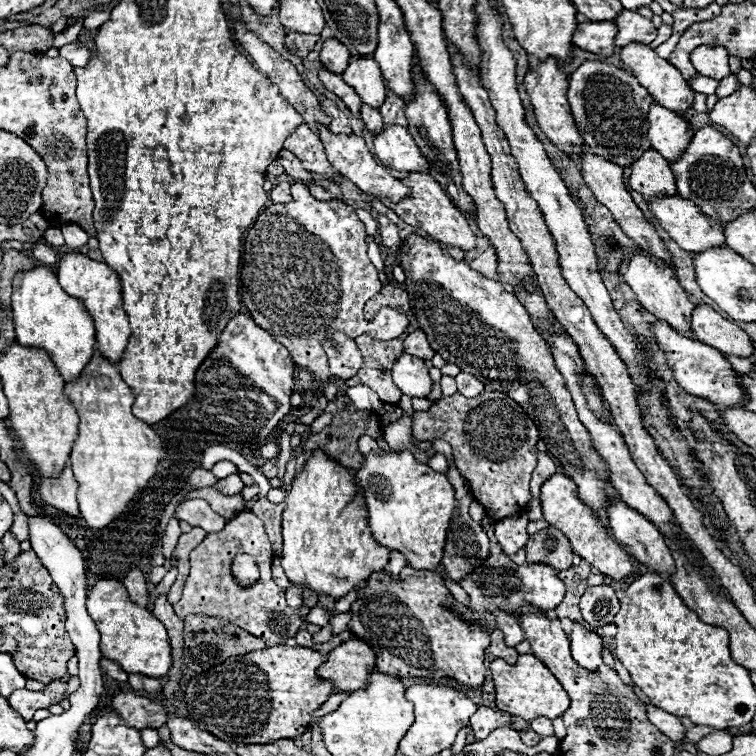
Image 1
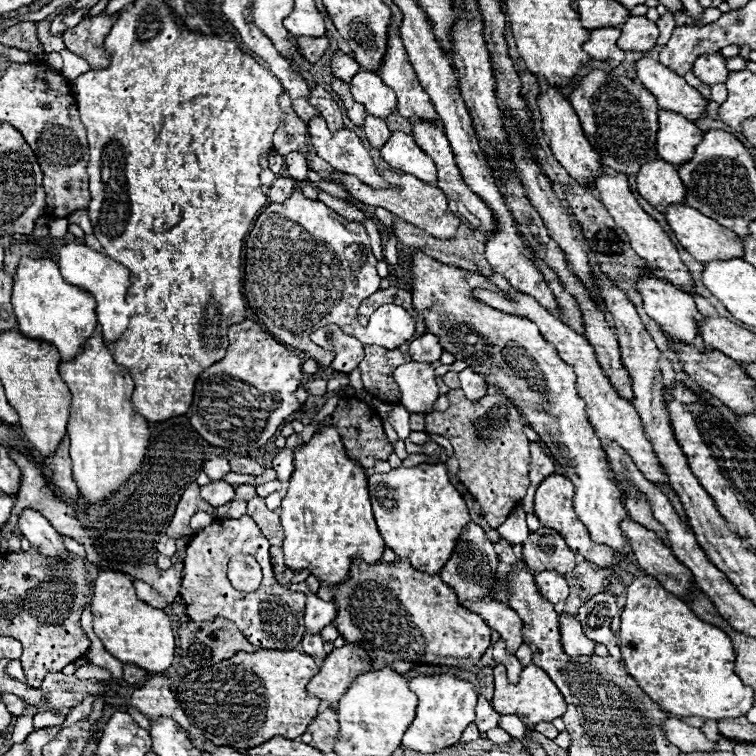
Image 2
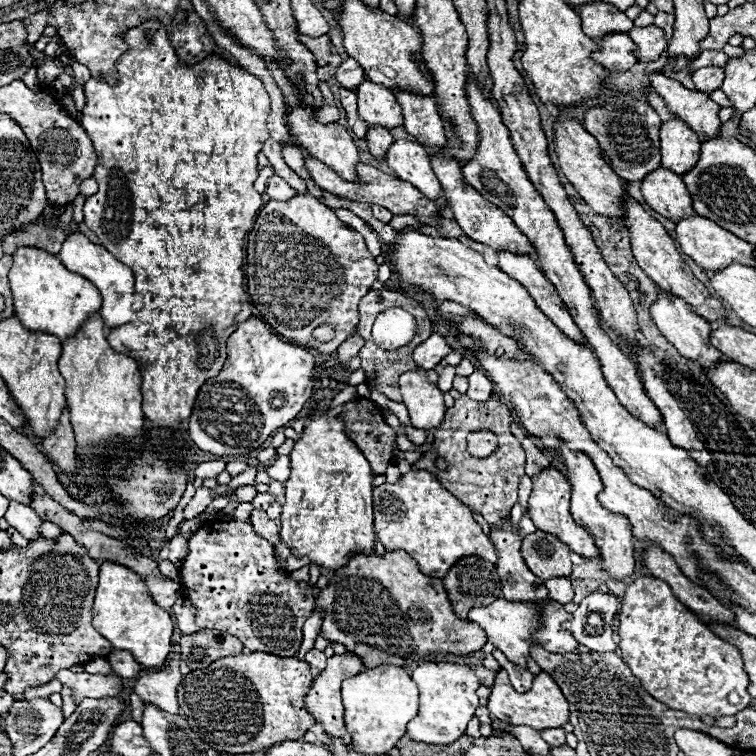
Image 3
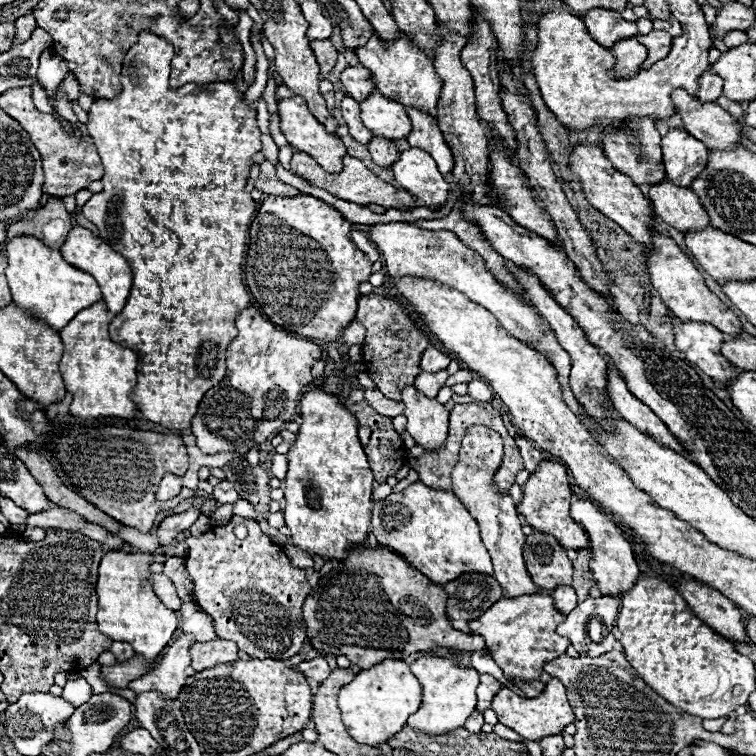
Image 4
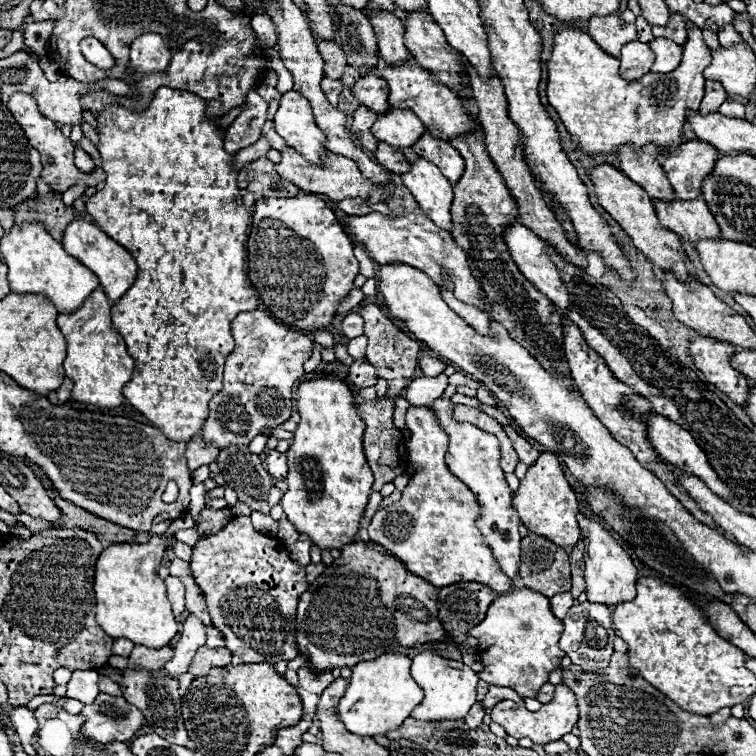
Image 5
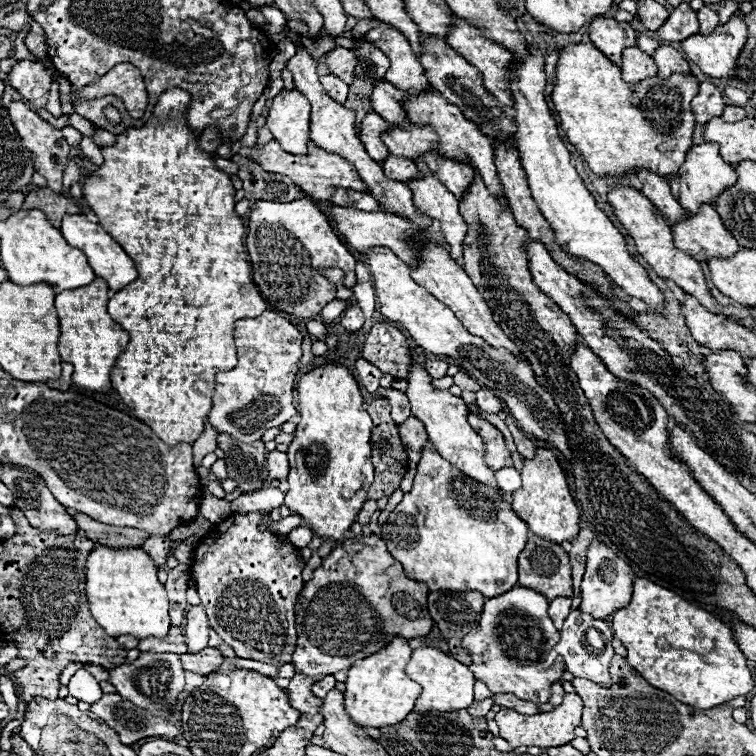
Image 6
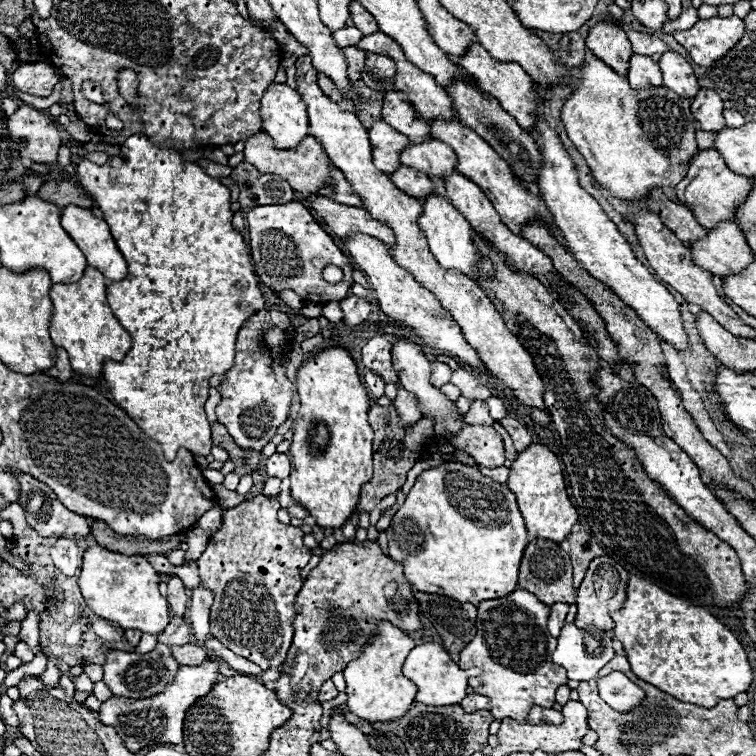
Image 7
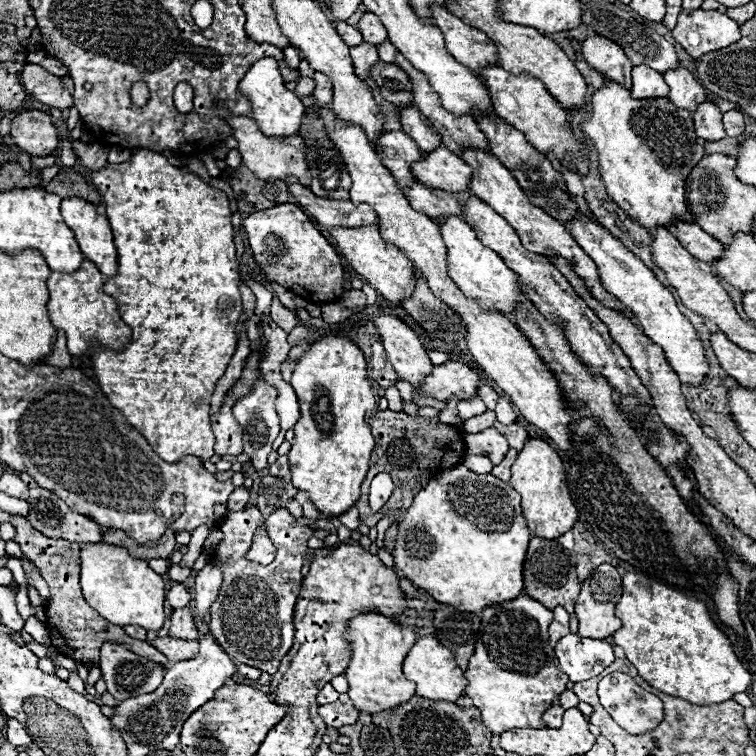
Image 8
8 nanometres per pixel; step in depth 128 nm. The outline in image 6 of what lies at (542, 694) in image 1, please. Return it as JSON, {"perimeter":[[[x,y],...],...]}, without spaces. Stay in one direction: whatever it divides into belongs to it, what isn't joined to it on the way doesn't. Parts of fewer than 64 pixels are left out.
{"perimeter":[[[566,694],[564,702],[560,706],[556,706],[552,712],[544,712],[544,714],[536,714],[536,716],[524,716],[518,714],[510,708],[502,708],[496,714],[496,722],[500,726],[500,738],[508,740],[512,748],[520,748],[520,746],[538,746],[538,748],[554,748],[554,746],[564,746],[570,744],[576,734],[574,730],[580,726],[580,718],[582,718],[582,700],[576,694]]]}

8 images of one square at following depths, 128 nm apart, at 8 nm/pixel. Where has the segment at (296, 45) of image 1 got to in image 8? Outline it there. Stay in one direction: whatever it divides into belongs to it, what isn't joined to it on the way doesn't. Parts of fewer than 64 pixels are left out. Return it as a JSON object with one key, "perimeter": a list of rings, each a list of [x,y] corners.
{"perimeter":[[[362,42],[360,46],[352,46],[350,56],[354,60],[354,72],[362,80],[370,78],[370,66],[376,66],[380,62],[378,50],[374,46],[370,46],[368,42]]]}

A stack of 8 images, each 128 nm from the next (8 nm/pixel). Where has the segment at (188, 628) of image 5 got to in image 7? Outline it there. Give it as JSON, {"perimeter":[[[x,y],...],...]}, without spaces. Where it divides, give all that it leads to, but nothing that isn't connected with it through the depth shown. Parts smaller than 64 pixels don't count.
{"perimeter":[[[200,584],[198,588],[192,590],[192,602],[190,602],[190,624],[192,624],[192,634],[198,644],[202,644],[208,638],[208,618],[210,618],[210,606],[212,606],[214,594]]]}

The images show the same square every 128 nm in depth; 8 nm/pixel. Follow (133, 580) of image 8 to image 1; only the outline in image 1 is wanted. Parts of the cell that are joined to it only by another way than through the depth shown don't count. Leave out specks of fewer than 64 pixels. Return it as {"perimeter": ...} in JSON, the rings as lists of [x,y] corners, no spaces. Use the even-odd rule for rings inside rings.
{"perimeter":[[[232,474],[232,476],[228,476],[228,478],[218,480],[218,482],[214,484],[214,488],[216,488],[218,492],[222,492],[224,496],[234,496],[234,494],[240,494],[240,490],[244,488],[244,484],[242,484],[242,480],[238,478],[238,474]],[[98,580],[88,594],[88,614],[100,632],[102,656],[118,662],[128,674],[144,674],[152,678],[166,676],[172,664],[172,650],[164,624],[148,610],[134,604],[118,580]]]}

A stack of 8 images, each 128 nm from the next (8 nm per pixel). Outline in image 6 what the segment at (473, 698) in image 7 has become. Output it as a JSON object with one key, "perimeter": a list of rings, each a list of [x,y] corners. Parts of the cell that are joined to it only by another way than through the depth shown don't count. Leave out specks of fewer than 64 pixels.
{"perimeter":[[[484,698],[484,700],[474,700],[466,710],[468,710],[472,716],[480,718],[480,716],[486,716],[486,714],[490,712],[490,708],[492,708],[492,706],[494,706],[492,698]]]}

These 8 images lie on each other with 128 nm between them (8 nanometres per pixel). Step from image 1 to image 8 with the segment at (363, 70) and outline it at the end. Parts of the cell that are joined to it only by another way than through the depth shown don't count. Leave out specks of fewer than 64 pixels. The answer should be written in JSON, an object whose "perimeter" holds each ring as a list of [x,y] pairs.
{"perimeter":[[[440,146],[438,150],[424,154],[420,162],[412,164],[412,174],[416,174],[418,182],[426,184],[430,190],[444,190],[444,192],[468,192],[472,180],[472,168]]]}

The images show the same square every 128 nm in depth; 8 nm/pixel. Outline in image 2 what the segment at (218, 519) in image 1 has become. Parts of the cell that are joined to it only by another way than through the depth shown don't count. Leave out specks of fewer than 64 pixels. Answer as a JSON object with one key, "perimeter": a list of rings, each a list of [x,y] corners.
{"perimeter":[[[196,512],[196,514],[192,516],[192,520],[190,520],[190,528],[192,528],[194,532],[198,532],[198,530],[210,526],[212,522],[214,522],[214,516],[210,516],[210,514],[206,514],[206,512]]]}

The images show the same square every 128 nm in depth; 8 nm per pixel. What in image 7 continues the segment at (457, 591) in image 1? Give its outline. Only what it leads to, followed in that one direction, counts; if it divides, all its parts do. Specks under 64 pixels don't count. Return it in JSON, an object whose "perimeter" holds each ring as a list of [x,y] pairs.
{"perimeter":[[[514,590],[512,594],[496,600],[484,600],[478,604],[476,636],[460,652],[460,668],[480,668],[480,676],[470,676],[468,686],[474,694],[490,700],[490,712],[496,720],[512,718],[526,724],[526,716],[532,706],[552,708],[554,696],[560,686],[568,682],[566,670],[550,662],[556,638],[546,630],[550,606],[538,602],[534,594],[526,590]]]}

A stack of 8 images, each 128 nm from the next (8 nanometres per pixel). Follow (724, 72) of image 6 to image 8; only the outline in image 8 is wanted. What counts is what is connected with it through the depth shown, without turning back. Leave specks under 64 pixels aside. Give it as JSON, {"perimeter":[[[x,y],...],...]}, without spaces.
{"perimeter":[[[698,8],[692,12],[680,12],[672,36],[692,58],[700,58],[702,54],[722,50],[738,42],[740,28],[718,10]]]}

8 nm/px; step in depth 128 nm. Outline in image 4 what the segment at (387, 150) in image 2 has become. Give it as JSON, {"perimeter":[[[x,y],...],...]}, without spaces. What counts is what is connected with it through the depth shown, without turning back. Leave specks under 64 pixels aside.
{"perimeter":[[[418,148],[404,150],[400,160],[392,166],[398,184],[408,190],[412,196],[422,200],[422,204],[430,210],[440,210],[446,206],[450,182],[438,172],[436,162],[430,154]]]}

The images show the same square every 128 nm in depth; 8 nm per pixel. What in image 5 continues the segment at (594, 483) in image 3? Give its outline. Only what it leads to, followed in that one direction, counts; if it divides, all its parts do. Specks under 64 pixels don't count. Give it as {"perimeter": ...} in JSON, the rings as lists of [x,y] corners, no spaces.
{"perimeter":[[[582,518],[580,528],[582,528],[582,538],[586,542],[584,580],[586,580],[588,602],[616,606],[616,604],[622,604],[622,602],[634,598],[638,572],[636,572],[630,556],[622,550],[622,546],[598,522],[594,522],[590,518]]]}

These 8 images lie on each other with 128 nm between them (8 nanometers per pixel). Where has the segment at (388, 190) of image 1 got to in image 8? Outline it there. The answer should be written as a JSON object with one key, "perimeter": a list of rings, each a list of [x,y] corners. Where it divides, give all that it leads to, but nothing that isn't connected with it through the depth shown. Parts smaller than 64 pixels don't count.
{"perimeter":[[[262,58],[258,60],[248,72],[246,76],[240,80],[238,90],[250,100],[252,104],[252,120],[260,126],[260,130],[266,136],[294,136],[298,132],[302,114],[306,110],[306,106],[302,104],[302,100],[284,88],[280,70],[278,70],[278,62],[274,58]]]}

